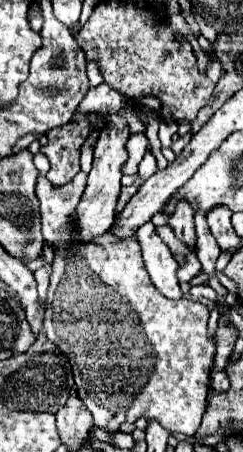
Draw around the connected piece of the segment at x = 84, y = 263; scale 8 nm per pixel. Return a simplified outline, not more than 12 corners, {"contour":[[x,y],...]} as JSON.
{"contour":[[86,172],[40,182],[44,334],[96,426],[192,436],[210,310],[136,236],[76,238]]}

